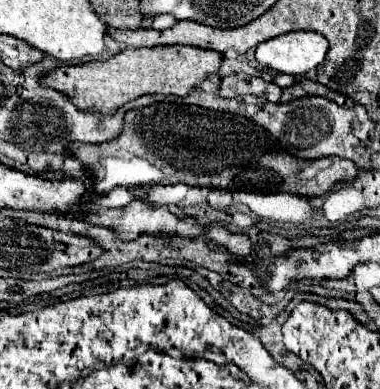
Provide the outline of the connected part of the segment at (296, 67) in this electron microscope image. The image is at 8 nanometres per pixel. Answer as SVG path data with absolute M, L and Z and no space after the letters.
M287 32L257 46L257 60L281 74L299 76L315 70L329 50L327 38L317 32Z

